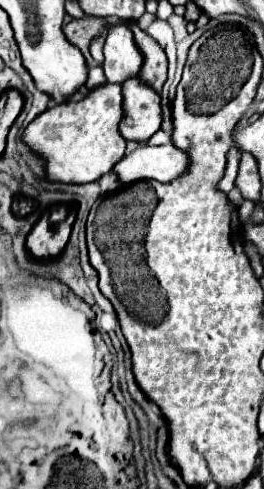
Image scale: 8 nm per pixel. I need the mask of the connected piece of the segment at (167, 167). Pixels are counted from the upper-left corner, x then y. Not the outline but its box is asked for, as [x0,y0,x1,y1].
[112,145,190,185]

